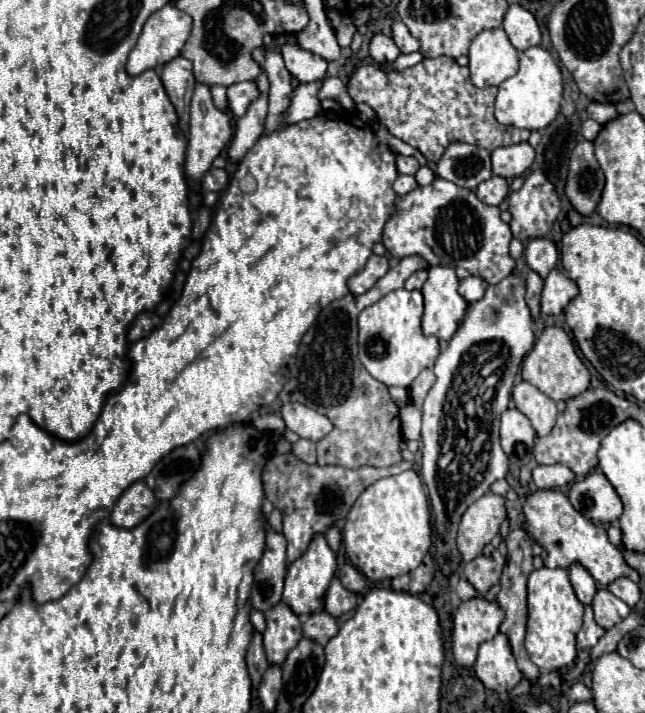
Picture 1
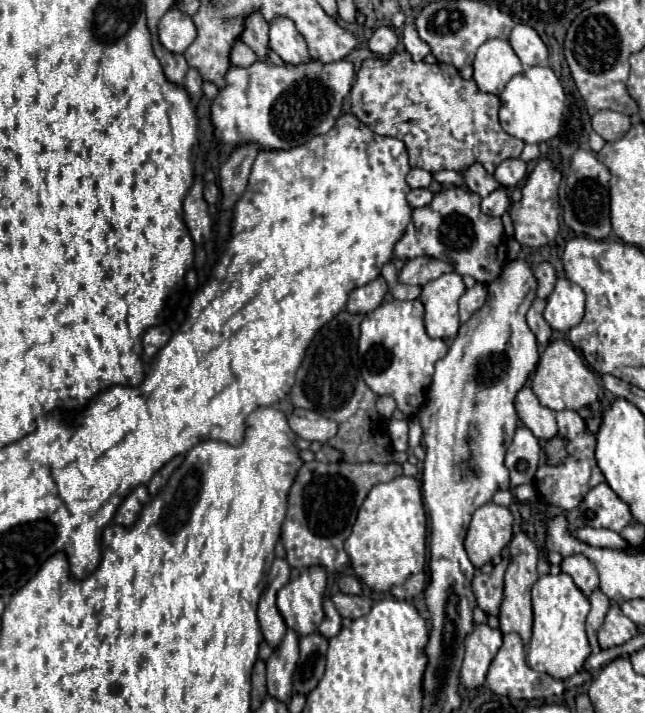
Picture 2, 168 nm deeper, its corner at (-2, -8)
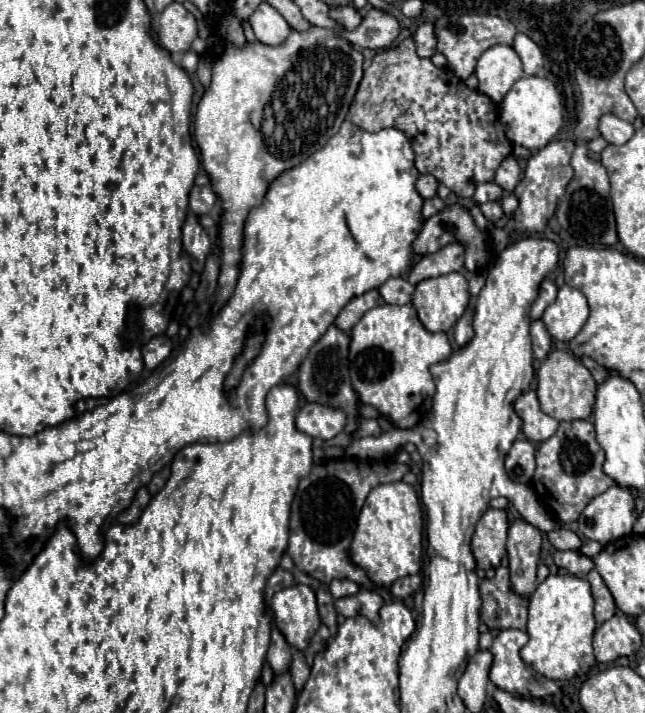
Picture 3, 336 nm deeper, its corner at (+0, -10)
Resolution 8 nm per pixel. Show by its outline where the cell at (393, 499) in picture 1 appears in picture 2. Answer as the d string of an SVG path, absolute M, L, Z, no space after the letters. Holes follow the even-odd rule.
M398 476L390 482L376 484L358 510L344 550L350 556L356 576L378 592L404 584L408 576L422 572L426 564L426 512L418 480Z

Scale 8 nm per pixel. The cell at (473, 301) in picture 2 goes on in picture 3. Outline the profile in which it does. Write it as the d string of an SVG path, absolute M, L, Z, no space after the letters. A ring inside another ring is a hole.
M466 308L466 312L458 318L458 322L454 326L454 340L456 340L458 346L464 346L474 336L472 316L474 316L474 310L472 308Z

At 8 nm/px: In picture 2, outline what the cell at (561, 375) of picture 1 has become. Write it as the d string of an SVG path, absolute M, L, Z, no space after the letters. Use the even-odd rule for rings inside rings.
M556 340L556 342L550 342L546 346L544 354L540 356L538 368L532 376L532 390L544 408L558 412L558 410L566 410L566 408L582 410L582 408L594 404L598 400L600 386L598 386L594 372L590 368L586 368L586 364L578 356L578 352L570 344Z

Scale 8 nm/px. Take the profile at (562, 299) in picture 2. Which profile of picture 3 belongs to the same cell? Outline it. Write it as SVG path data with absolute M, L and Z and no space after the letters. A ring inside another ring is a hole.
M566 284L558 290L556 300L542 314L542 322L550 336L562 342L570 342L580 332L586 318L588 318L586 296L580 290Z

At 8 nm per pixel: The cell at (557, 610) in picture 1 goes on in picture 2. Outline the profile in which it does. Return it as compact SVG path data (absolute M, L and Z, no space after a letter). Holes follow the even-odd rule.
M564 572L546 574L540 576L540 580L532 588L532 608L534 632L526 646L528 666L536 672L546 672L558 680L566 680L580 672L586 658L590 656L590 644L584 630L584 622L590 612L590 602L584 592Z

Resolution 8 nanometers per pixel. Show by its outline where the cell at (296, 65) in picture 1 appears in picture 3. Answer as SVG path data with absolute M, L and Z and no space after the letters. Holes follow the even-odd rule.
M262 2L256 8L256 12L250 16L250 26L252 26L256 38L262 44L270 44L270 46L282 44L282 40L286 40L286 36L290 36L290 32L292 32L292 28L290 28L290 24L286 24L284 16L266 2Z

